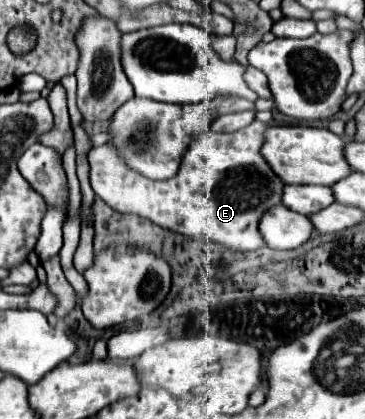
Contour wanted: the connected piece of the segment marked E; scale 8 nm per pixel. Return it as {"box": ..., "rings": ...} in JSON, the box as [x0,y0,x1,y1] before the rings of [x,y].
{"box":[89,121,283,251],"rings":[[[253,121],[235,133],[207,131],[193,141],[175,177],[151,181],[127,169],[111,145],[101,145],[89,153],[89,179],[97,197],[119,213],[131,213],[155,225],[197,239],[211,239],[235,251],[263,247],[259,237],[259,217],[281,203],[283,183],[259,157],[265,123]]]}

